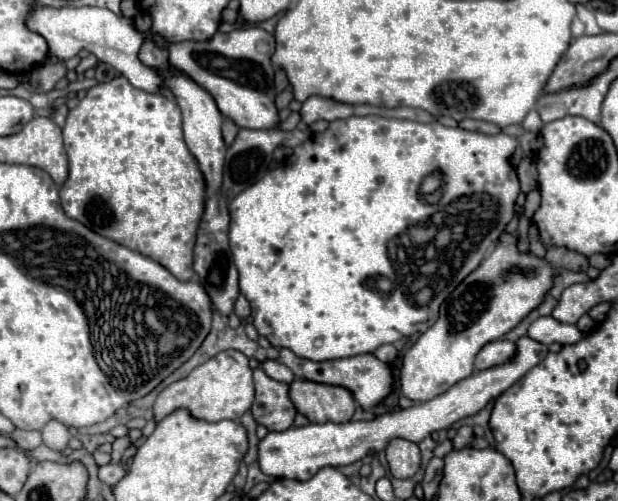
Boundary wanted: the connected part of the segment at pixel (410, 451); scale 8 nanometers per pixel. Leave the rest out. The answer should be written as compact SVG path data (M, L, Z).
M393 439L389 441L387 449L387 463L391 469L391 475L395 479L409 479L417 473L421 463L421 453L417 443L407 439Z

